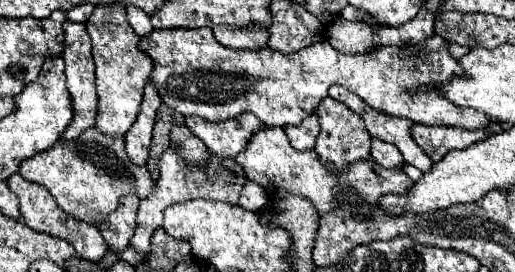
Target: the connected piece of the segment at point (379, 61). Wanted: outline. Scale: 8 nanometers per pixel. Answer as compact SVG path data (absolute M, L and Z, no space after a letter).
M174 28L174 30L152 30L148 36L140 40L140 48L148 52L154 60L154 70L150 80L158 86L158 94L162 102L180 112L182 116L200 116L208 122L222 122L230 118L238 118L240 114L252 112L256 118L260 118L266 126L290 126L300 124L306 116L316 112L320 102L328 96L330 86L340 84L348 88L350 92L358 94L368 106L376 108L378 112L390 114L390 116L402 116L410 118L412 122L428 124L428 126L462 126L468 130L482 128L490 122L488 116L482 116L480 112L458 108L450 104L446 98L438 96L436 90L428 92L416 92L422 86L428 86L432 82L446 82L454 74L462 74L460 64L448 54L446 40L440 36L434 36L422 44L410 46L410 48L398 48L398 46L382 46L368 54L340 54L334 50L328 40L316 42L308 48L302 48L292 54L282 54L272 48L260 48L260 50L232 50L212 36L210 28Z

